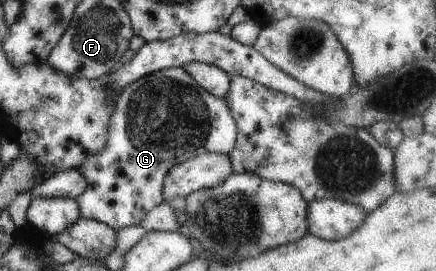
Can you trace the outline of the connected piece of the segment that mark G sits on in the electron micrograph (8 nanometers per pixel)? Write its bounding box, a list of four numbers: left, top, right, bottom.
[74,66,236,231]

